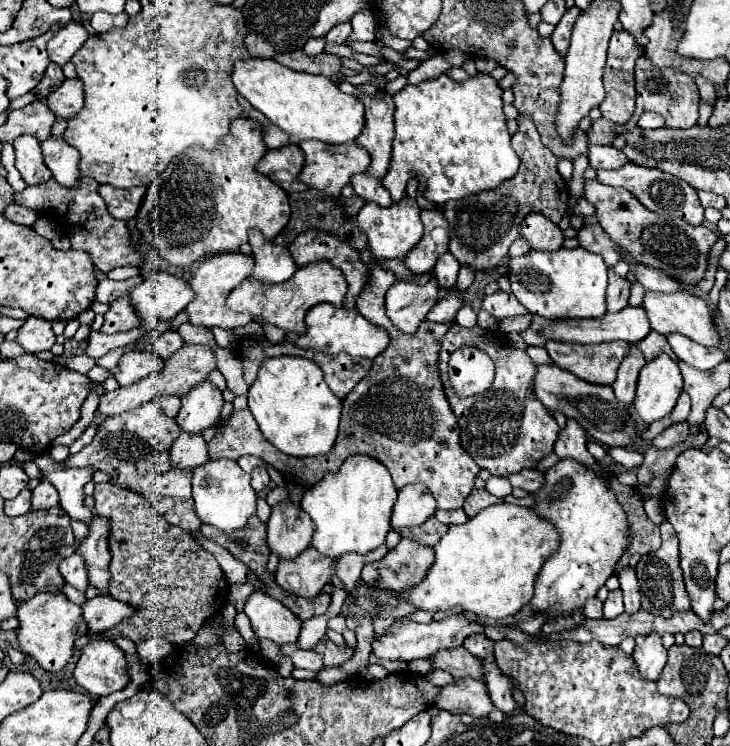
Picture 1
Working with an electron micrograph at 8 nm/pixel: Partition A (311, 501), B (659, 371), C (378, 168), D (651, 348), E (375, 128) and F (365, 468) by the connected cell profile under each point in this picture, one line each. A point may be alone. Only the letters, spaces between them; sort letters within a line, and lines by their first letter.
A F
B
C E
D

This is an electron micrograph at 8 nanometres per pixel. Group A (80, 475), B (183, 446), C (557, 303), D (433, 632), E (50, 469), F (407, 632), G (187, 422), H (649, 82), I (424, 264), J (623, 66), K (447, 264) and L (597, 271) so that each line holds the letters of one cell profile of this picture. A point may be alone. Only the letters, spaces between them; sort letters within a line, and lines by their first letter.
A E
B
C L
D F
G
H
I
J
K

